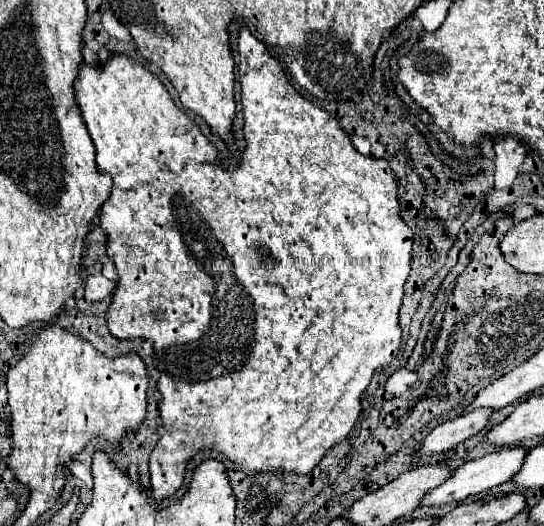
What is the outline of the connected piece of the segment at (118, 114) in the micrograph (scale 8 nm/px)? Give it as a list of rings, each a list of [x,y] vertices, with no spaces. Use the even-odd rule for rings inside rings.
[[[247,27],[239,33],[239,73],[243,77],[240,78],[243,86],[241,103],[247,145],[235,171],[221,167],[217,149],[205,139],[195,121],[181,111],[175,101],[171,101],[165,85],[141,63],[125,55],[111,55],[109,61],[99,67],[81,63],[81,73],[75,81],[77,103],[97,149],[99,173],[107,173],[113,179],[111,197],[99,211],[99,225],[107,233],[107,247],[113,253],[115,271],[119,273],[113,303],[105,315],[107,327],[117,339],[151,341],[157,371],[161,373],[157,389],[163,397],[159,403],[163,433],[149,461],[151,493],[157,503],[175,495],[175,491],[183,485],[189,461],[199,451],[223,453],[237,471],[247,475],[255,475],[257,469],[283,469],[285,473],[297,475],[309,473],[333,445],[347,439],[359,419],[361,395],[369,387],[373,373],[379,367],[389,365],[397,357],[401,345],[399,307],[403,299],[403,283],[409,277],[413,231],[401,219],[397,175],[385,159],[371,159],[355,151],[349,135],[339,127],[337,119],[319,109],[313,101],[305,99],[287,81],[281,63],[269,55],[265,43],[253,37]]]

